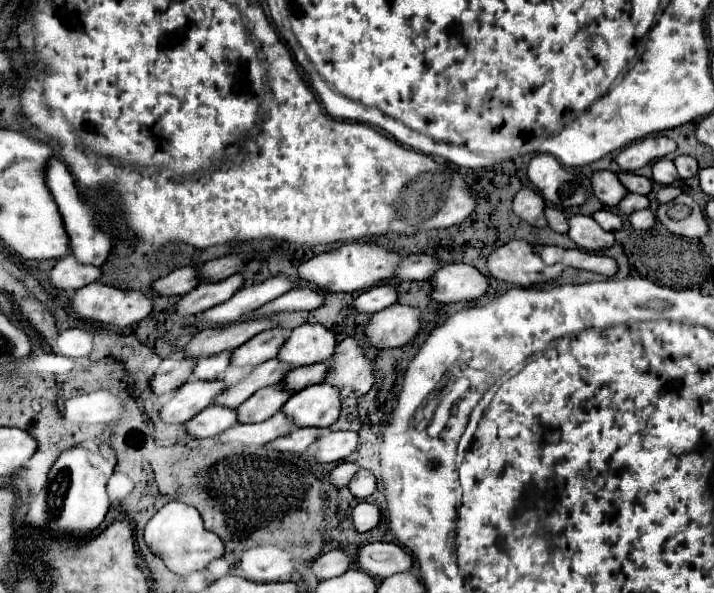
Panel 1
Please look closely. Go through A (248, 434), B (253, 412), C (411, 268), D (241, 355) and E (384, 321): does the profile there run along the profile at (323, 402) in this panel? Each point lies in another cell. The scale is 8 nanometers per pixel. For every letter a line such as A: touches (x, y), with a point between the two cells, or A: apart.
A: touches (289, 417)
B: touches (285, 402)
C: apart
D: apart
E: apart

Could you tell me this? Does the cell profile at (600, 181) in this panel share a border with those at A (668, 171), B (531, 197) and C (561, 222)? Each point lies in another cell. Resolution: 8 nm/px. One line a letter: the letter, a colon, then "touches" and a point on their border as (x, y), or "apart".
A: apart
B: apart
C: apart

